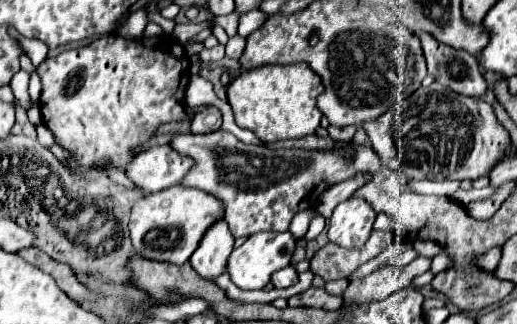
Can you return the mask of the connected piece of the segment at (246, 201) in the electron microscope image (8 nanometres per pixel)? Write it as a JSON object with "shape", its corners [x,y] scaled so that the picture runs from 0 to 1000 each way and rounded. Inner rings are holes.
{"shape":[[[431,398],[397,417],[338,417],[331,454],[373,485],[381,503],[350,571],[393,583],[435,633],[435,682],[451,731],[482,731],[501,713],[555,713],[563,676],[578,657],[578,633],[605,639],[617,608],[648,565],[671,559],[694,534],[725,546],[737,491],[718,448],[675,435],[683,478],[671,491],[663,466],[586,466],[586,460],[516,460],[505,448],[474,448],[451,410]]]}

